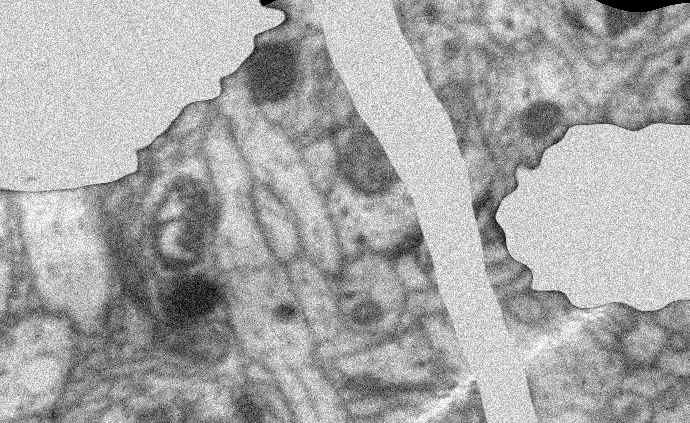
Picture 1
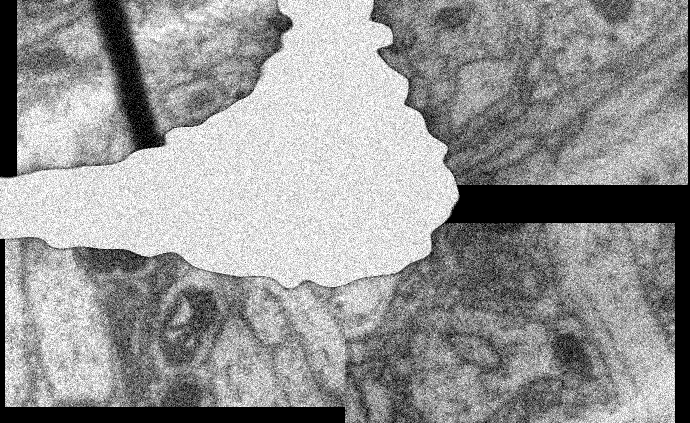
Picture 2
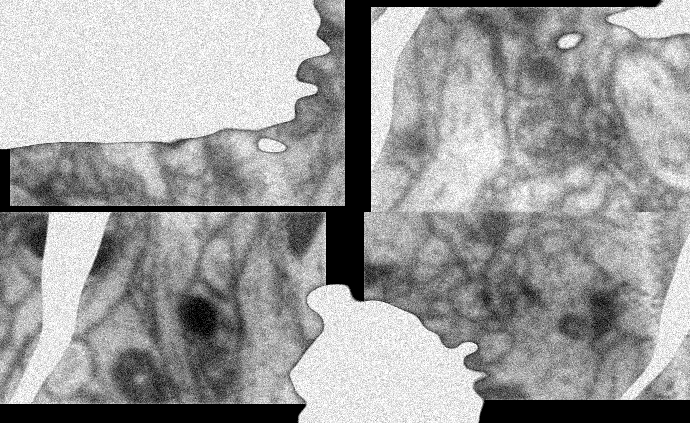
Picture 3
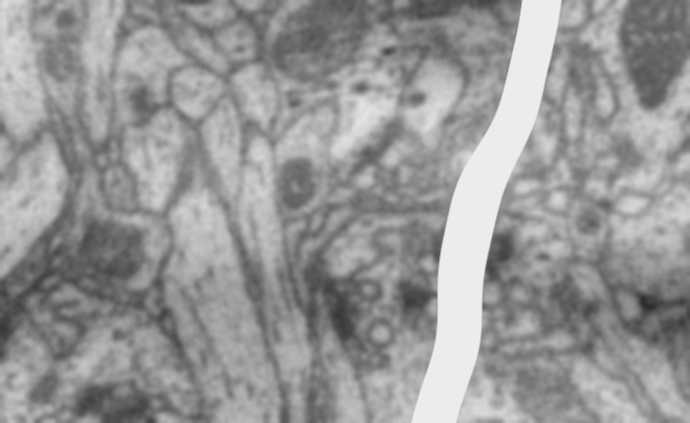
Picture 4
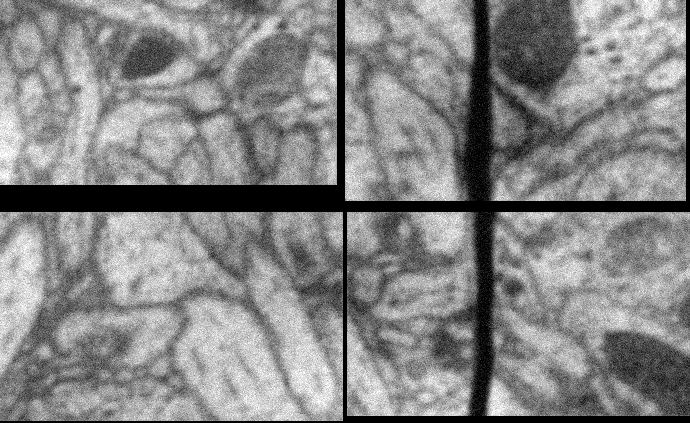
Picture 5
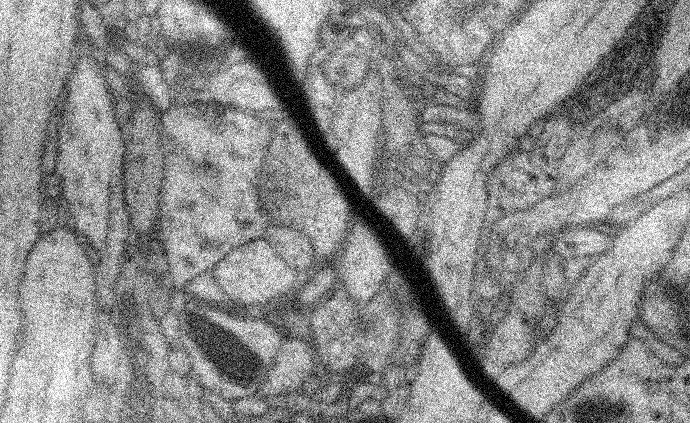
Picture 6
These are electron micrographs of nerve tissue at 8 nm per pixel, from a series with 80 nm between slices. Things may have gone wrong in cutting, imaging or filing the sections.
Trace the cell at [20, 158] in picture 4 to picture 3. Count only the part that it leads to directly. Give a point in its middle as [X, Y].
[663, 124]

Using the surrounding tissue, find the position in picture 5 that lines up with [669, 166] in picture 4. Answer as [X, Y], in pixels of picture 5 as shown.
[572, 157]

